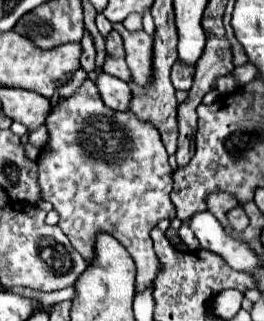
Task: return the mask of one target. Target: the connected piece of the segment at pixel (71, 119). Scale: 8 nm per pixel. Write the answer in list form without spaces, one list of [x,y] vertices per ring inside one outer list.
[[[88,78],[72,98],[58,102],[58,106],[46,118],[46,128],[50,138],[38,156],[38,182],[42,188],[42,198],[60,214],[60,230],[70,238],[70,244],[84,256],[88,264],[94,260],[98,232],[114,236],[130,252],[136,264],[136,292],[152,288],[162,264],[152,248],[150,230],[158,224],[158,220],[176,216],[174,204],[170,202],[172,168],[168,166],[168,152],[162,146],[160,134],[154,130],[154,126],[148,126],[148,122],[138,122],[132,112],[112,112],[102,102],[96,84]]]

